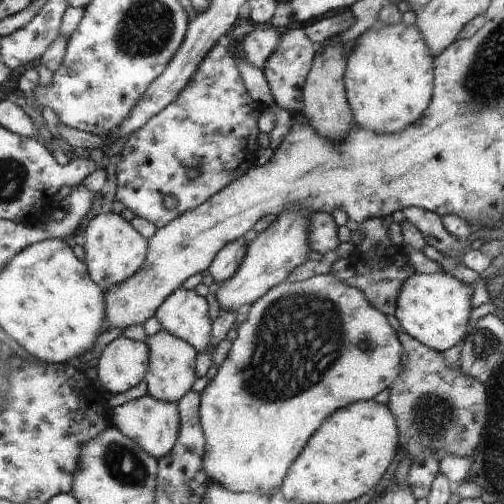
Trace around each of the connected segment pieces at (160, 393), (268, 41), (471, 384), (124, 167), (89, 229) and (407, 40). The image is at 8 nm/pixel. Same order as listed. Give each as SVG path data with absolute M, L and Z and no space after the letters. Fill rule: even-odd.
M161 330L155 336L148 336L145 341L149 343L152 354L150 369L145 376L147 394L163 402L178 403L191 390L191 385L196 379L196 350L185 340L165 330Z
M254 29L243 40L243 53L245 61L252 67L262 70L266 59L273 53L279 43L280 36L275 30Z
M397 332L396 337L407 358L405 358L403 365L400 365L401 370L397 378L387 388L389 398L386 406L393 415L399 434L399 442L403 446L403 449L399 450L399 459L407 458L411 462L410 464L413 464L413 462L419 462L425 454L433 454L437 459L445 456L445 454L470 457L479 440L483 442L487 385L467 378L459 371L459 365L449 366L439 352L419 344L417 340L407 336L407 333Z
M220 41L212 47L199 69L189 78L177 100L128 138L120 151L121 159L116 168L116 199L136 216L145 218L157 228L167 226L187 210L203 204L213 194L224 189L231 180L235 181L255 166L255 154L259 149L257 118L264 107L251 100L233 60L227 56L225 48L221 48ZM190 167L196 168L198 172L193 179L185 173ZM169 196L175 198L177 203L172 210L165 204L165 198Z
M112 211L95 215L88 222L81 236L83 237L82 248L84 250L82 262L85 262L93 281L104 291L127 281L133 274L141 270L147 260L148 239L137 232L129 221Z
M376 22L353 41L354 48L345 58L343 86L356 126L373 134L397 134L413 124L429 104L432 92L432 60L415 26Z

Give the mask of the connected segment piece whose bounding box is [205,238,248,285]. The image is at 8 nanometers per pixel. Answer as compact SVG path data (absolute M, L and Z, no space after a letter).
M237 238L236 241L228 242L215 257L212 264L206 269L206 280L211 285L221 284L240 268L241 261L244 260L247 252L247 242L243 242L243 238Z

